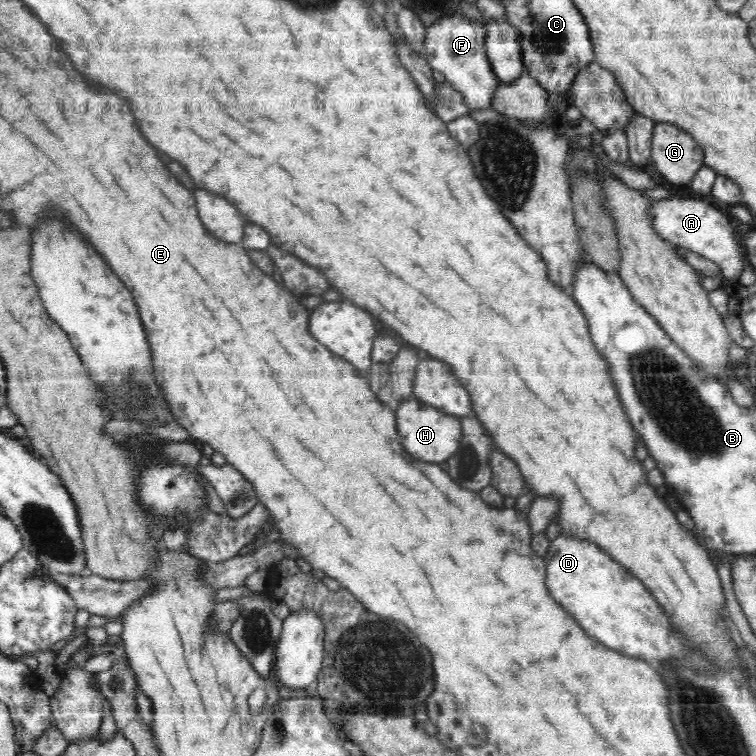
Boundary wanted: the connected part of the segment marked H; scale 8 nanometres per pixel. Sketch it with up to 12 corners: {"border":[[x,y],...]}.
{"border":[[415,397],[400,402],[398,440],[436,464],[459,450],[460,418]]}

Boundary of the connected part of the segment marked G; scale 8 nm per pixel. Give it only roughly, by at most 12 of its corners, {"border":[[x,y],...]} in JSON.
{"border":[[655,123],[651,160],[669,182],[689,183],[705,166],[691,134]]}

